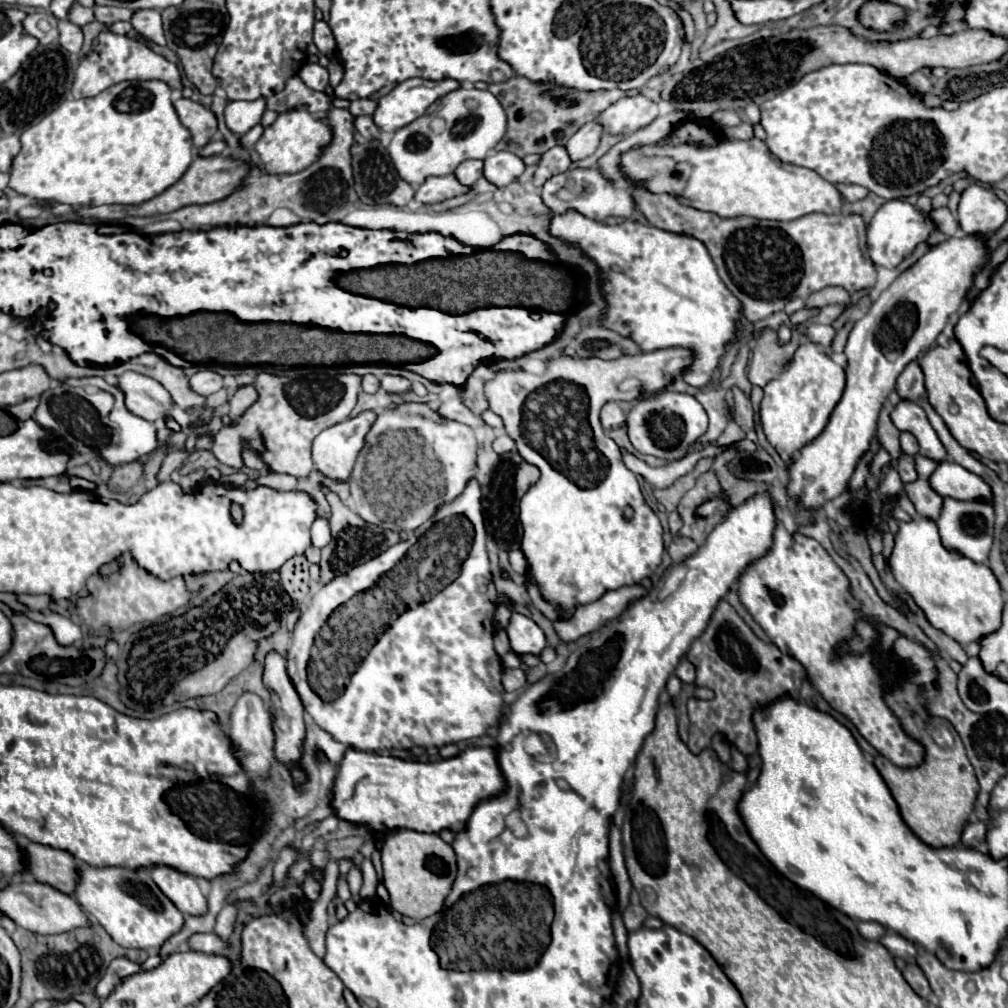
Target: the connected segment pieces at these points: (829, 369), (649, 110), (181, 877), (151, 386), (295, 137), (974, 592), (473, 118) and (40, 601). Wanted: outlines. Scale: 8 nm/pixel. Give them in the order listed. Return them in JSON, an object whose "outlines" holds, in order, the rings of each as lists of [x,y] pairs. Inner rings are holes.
{"outlines":[[[[804,342],[794,354],[794,362],[776,380],[768,382],[760,408],[762,426],[768,442],[776,448],[786,464],[798,456],[804,444],[814,440],[824,430],[832,408],[838,404],[844,392],[844,384],[844,370],[834,364],[814,342]]],[[[626,96],[614,102],[598,116],[598,122],[610,134],[632,134],[658,116],[658,106],[644,96]]],[[[154,866],[150,870],[150,874],[152,874],[152,880],[156,882],[156,886],[174,902],[174,906],[182,914],[204,916],[208,912],[206,898],[200,892],[200,888],[192,876],[182,874],[174,868],[166,868],[166,866]]],[[[124,372],[118,378],[116,388],[124,394],[126,408],[144,420],[166,418],[170,414],[172,398],[168,390],[154,378],[138,372]]],[[[298,108],[280,114],[272,126],[264,128],[264,134],[256,142],[254,150],[268,174],[296,174],[318,160],[322,148],[330,142],[330,138],[332,134],[324,120],[316,120],[306,108]]],[[[912,518],[910,522],[900,522],[894,536],[894,550],[886,564],[894,580],[924,610],[926,620],[962,646],[1000,628],[1004,600],[996,576],[986,564],[976,564],[948,552],[940,542],[934,520]]],[[[464,88],[448,92],[444,98],[438,98],[418,120],[410,122],[408,126],[394,132],[392,142],[388,144],[390,158],[400,174],[408,184],[422,184],[426,176],[448,176],[456,170],[456,166],[464,160],[484,160],[494,146],[502,140],[506,134],[506,112],[500,106],[500,102],[488,92],[488,90],[476,90],[476,88]],[[466,100],[476,100],[478,108],[472,112],[466,108]]],[[[22,594],[22,596],[18,596],[18,600],[20,602],[24,602],[30,610],[46,610],[48,608],[48,604],[52,602],[52,598],[50,596],[28,596],[28,594]]]]}

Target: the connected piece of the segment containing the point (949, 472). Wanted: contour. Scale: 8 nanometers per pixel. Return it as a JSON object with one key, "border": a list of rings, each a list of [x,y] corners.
{"border":[[[940,462],[938,470],[930,476],[930,484],[940,496],[992,504],[992,488],[984,482],[984,478],[968,472],[956,462]]]}

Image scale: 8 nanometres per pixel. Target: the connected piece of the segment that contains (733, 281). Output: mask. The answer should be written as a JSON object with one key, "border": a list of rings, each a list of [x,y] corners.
{"border":[[[634,190],[638,210],[646,220],[674,234],[688,234],[704,242],[722,282],[742,302],[750,322],[780,312],[794,298],[808,298],[826,286],[840,286],[848,292],[874,288],[876,270],[868,258],[866,222],[860,214],[806,214],[792,222],[758,218],[720,218],[678,204],[670,194]]]}

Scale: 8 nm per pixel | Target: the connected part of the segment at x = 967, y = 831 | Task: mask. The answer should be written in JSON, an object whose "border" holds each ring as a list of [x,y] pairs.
{"border":[[[974,820],[970,822],[966,828],[964,828],[964,834],[962,834],[962,842],[970,848],[986,848],[986,822],[980,822],[980,820]]]}

